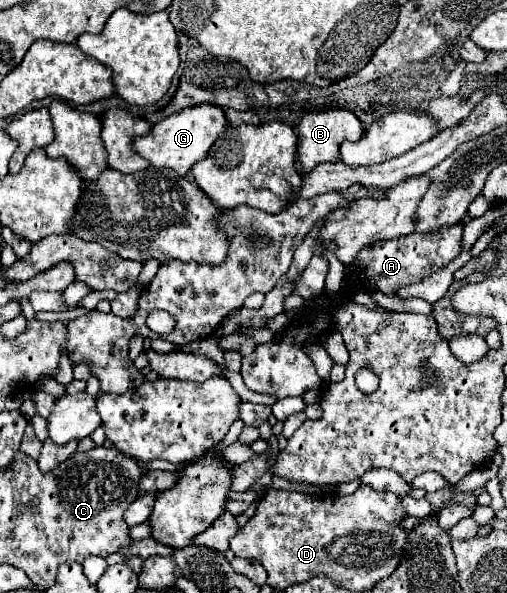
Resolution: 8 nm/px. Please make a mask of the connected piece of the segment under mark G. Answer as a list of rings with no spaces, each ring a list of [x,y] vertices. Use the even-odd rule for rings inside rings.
[[[195,105],[189,109],[183,109],[181,113],[175,113],[173,117],[167,117],[159,121],[149,135],[135,137],[133,145],[135,151],[145,157],[155,167],[169,167],[177,171],[179,175],[187,175],[187,171],[193,167],[193,163],[207,157],[213,143],[229,129],[229,121],[223,113],[223,109],[215,105]]]

